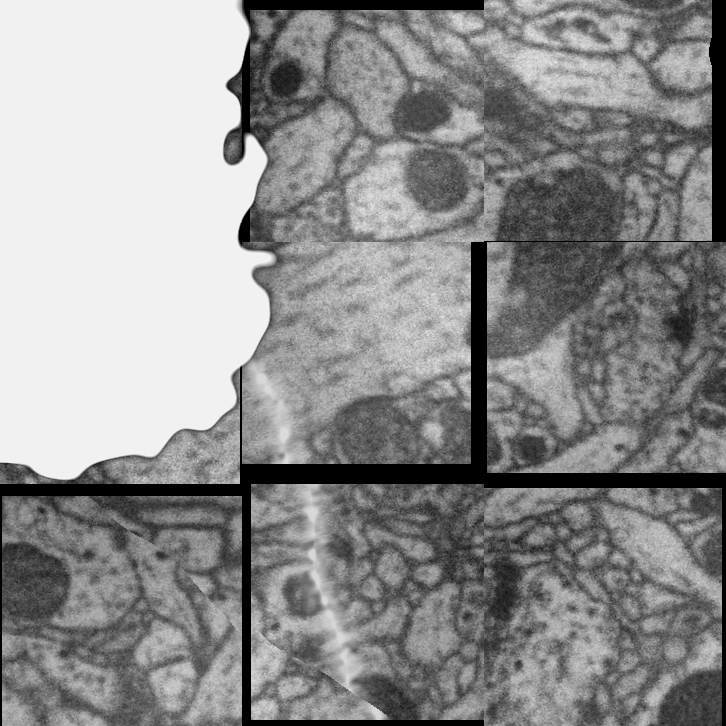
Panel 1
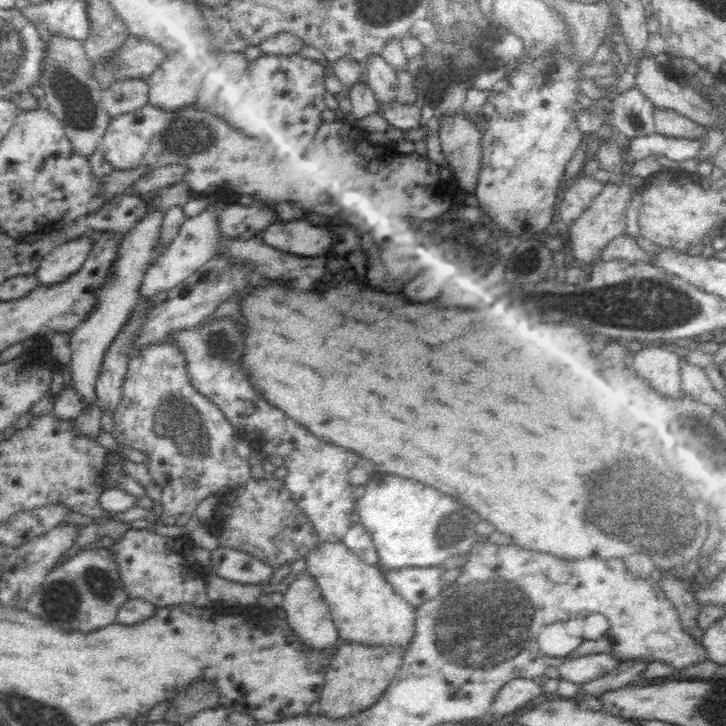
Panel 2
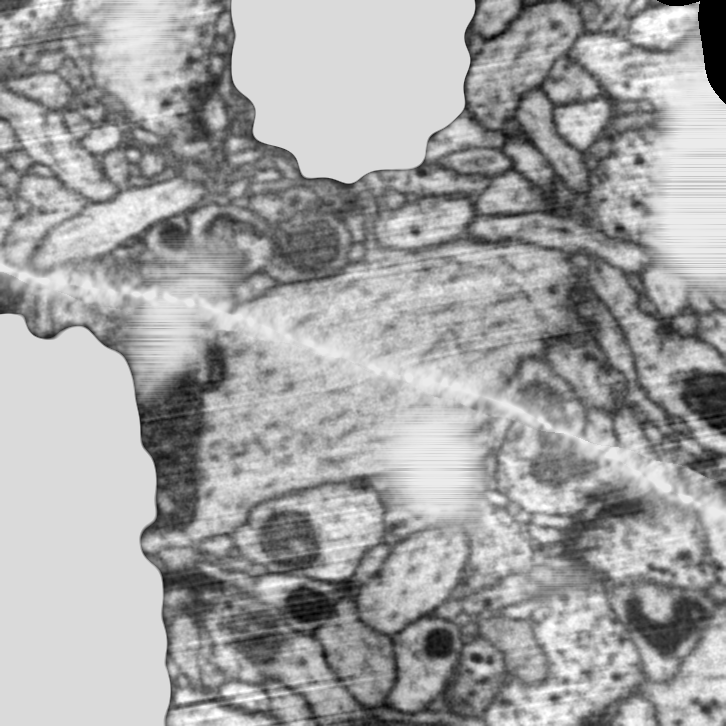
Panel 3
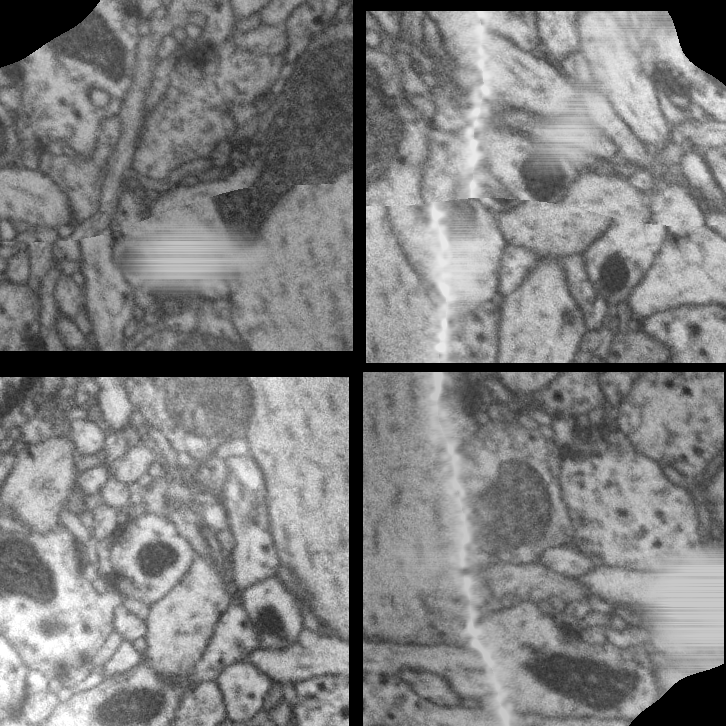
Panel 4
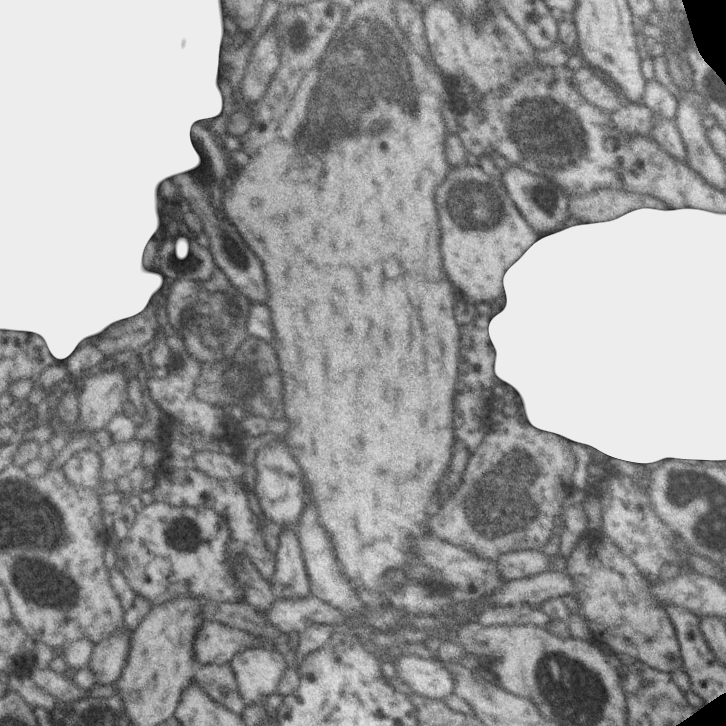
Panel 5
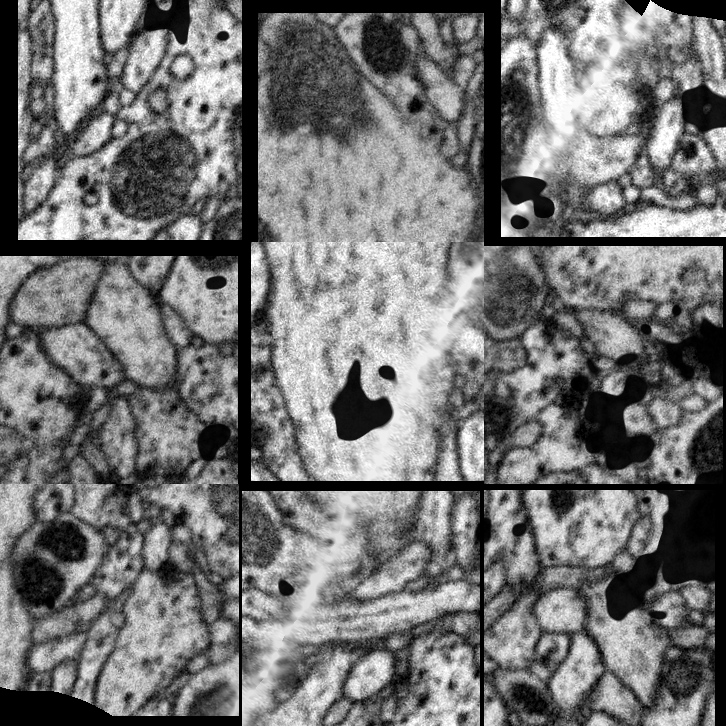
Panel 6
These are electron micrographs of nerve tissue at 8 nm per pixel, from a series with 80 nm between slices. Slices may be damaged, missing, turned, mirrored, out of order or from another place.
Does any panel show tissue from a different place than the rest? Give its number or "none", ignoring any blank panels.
none

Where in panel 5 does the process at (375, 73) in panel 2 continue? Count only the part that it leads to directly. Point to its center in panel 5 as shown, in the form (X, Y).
(118, 460)

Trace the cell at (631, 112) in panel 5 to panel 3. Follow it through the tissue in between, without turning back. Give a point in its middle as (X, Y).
(293, 711)

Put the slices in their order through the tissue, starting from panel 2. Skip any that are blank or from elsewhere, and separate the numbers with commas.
2, 6, 5, 3, 1, 4

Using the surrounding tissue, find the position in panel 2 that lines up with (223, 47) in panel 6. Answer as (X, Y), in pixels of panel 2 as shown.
(625, 591)

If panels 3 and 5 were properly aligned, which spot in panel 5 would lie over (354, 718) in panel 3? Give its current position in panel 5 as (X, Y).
(664, 186)

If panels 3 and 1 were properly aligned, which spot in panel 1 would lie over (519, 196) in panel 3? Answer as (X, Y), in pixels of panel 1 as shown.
(188, 542)

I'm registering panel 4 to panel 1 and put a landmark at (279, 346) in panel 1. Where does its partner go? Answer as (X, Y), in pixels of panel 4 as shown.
(341, 425)

